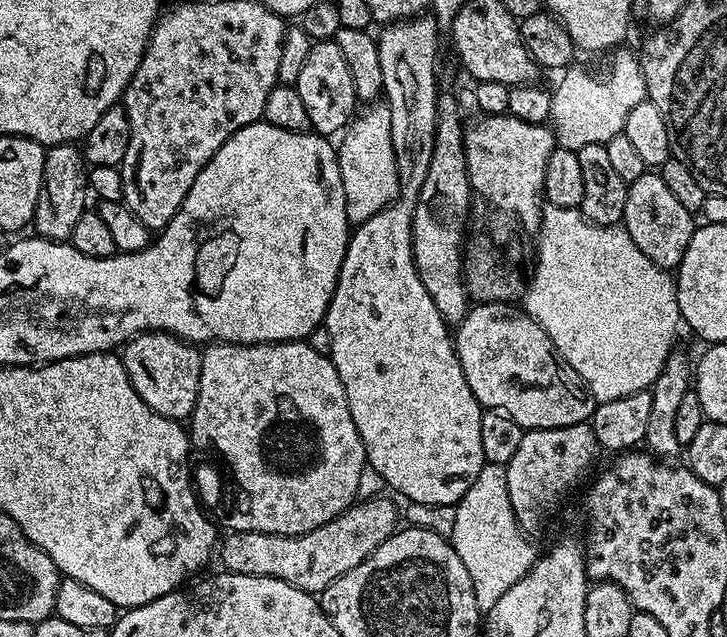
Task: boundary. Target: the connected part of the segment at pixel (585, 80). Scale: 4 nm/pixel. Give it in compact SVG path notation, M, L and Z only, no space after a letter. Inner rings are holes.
M624 47L613 49L613 68L605 82L594 78L578 64L569 65L561 73L562 78L552 90L549 116L559 147L579 151L582 146L607 144L610 138L623 133L630 111L647 99L648 87L639 57L634 48Z

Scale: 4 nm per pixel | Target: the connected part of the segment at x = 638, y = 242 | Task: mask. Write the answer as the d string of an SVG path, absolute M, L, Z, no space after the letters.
M645 170L634 183L629 184L622 226L630 234L634 246L638 246L638 250L642 250L642 254L646 254L646 258L650 258L650 262L654 262L659 268L675 270L680 267L682 254L686 254L686 246L690 246L690 238L694 231L692 220L693 213L688 212L686 206L678 202L678 198L674 198L674 193L667 188L666 182L662 182L662 178L655 171Z

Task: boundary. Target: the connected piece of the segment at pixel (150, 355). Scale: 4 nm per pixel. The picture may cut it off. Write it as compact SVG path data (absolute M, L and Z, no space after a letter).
M142 332L122 348L124 369L138 398L142 398L150 410L177 422L187 421L196 405L201 355L199 347L168 332Z

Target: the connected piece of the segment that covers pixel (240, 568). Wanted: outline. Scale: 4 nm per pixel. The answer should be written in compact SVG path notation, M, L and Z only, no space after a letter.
M384 498L360 500L340 516L301 536L229 531L218 548L223 567L234 574L278 578L303 592L319 594L342 574L354 570L397 531L396 508Z

